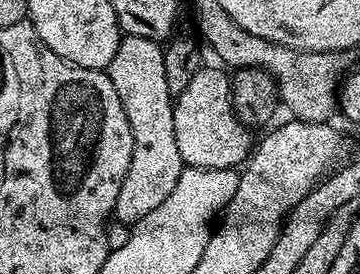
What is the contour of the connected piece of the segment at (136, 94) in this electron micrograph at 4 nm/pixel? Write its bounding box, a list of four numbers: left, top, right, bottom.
[108,36,184,224]

